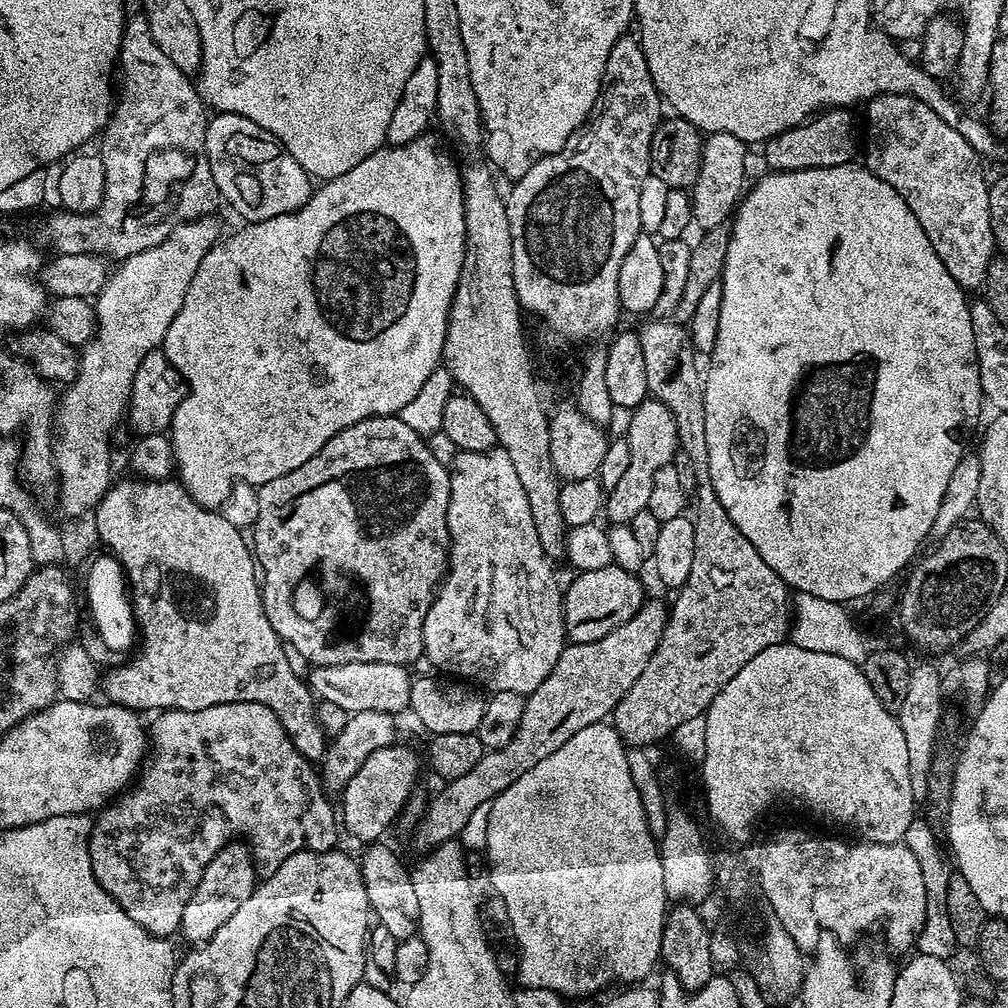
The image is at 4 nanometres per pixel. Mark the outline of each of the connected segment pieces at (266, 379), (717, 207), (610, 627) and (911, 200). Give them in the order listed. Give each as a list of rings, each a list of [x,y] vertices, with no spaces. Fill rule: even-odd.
[[[421,138],[397,148],[379,148],[358,162],[354,170],[323,181],[297,212],[245,223],[233,236],[225,235],[202,258],[162,345],[165,359],[186,385],[186,394],[181,395],[180,404],[172,414],[170,439],[174,468],[177,473],[180,471],[178,483],[192,497],[192,503],[209,510],[219,509],[237,482],[259,486],[282,474],[290,474],[302,462],[310,462],[346,426],[354,426],[371,416],[399,414],[441,363],[448,312],[452,309],[456,284],[464,274],[464,248],[468,243],[460,168],[451,155],[440,152],[439,146],[428,139]]]
[[[714,132],[703,141],[700,152],[700,170],[696,183],[690,189],[692,218],[700,230],[716,230],[733,219],[736,205],[745,191],[744,175],[748,172],[749,145],[742,143],[734,134]]]
[[[611,563],[602,570],[581,571],[562,592],[562,623],[573,644],[589,644],[610,634],[644,605],[644,584],[635,571]]]
[[[883,92],[867,101],[868,108],[868,137],[862,140],[863,163],[875,176],[882,178],[910,206],[914,218],[922,222],[922,230],[926,230],[926,238],[934,246],[938,258],[950,270],[950,278],[958,282],[965,290],[983,289],[984,279],[988,273],[990,262],[997,255],[996,239],[992,233],[992,219],[990,218],[989,181],[984,181],[984,172],[980,169],[981,157],[970,146],[954,126],[946,126],[926,102],[906,94],[890,94]]]

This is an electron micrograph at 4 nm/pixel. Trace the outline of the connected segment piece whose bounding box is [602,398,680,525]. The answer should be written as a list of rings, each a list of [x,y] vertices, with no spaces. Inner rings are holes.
[[[657,398],[645,399],[631,413],[626,439],[630,446],[630,466],[614,490],[606,493],[603,515],[609,516],[613,525],[631,525],[634,514],[645,511],[650,502],[650,490],[654,490],[654,474],[660,468],[667,468],[678,456],[679,435],[676,433],[675,420],[671,410]]]

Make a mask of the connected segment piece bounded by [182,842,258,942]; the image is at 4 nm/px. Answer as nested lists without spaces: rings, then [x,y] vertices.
[[[233,842],[225,844],[224,849],[206,866],[186,910],[182,914],[182,936],[194,942],[205,942],[230,918],[234,918],[238,906],[250,898],[258,883],[256,866],[247,844]]]

